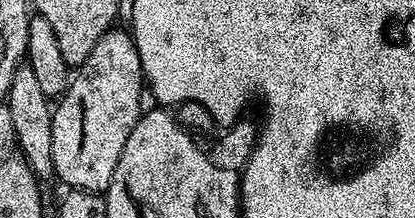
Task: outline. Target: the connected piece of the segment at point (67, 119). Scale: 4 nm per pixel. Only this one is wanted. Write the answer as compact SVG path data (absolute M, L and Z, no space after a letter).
M113 29L98 37L98 45L94 45L83 65L75 68L52 113L54 169L56 179L64 182L65 188L107 192L126 137L130 137L130 129L141 117L140 98L145 93L142 61L131 34Z

